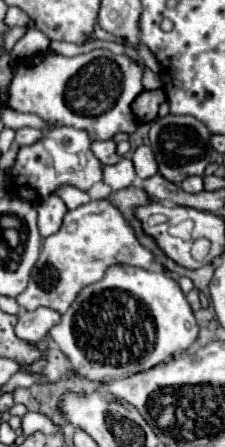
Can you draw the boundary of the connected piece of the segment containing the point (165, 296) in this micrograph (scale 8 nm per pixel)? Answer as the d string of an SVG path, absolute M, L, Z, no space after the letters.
M125 264L111 266L107 270L107 276L99 284L83 288L83 292L69 306L69 310L61 316L61 322L49 332L49 336L57 342L61 352L73 364L75 372L79 376L85 376L87 380L97 382L121 380L137 372L149 370L157 364L171 362L193 346L197 334L199 326L195 322L193 310L175 280L167 278L159 270L143 270Z

